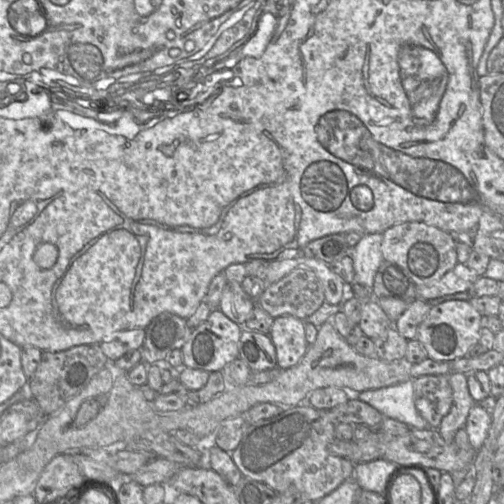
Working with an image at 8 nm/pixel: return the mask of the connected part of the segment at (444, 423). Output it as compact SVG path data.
M450 373L453 402L450 411L445 415L438 427L441 437L446 442L454 442L456 432L465 427L470 409L476 404L469 393L467 375Z

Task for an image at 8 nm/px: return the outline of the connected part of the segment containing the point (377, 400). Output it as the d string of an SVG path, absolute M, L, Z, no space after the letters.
M413 379L353 394L378 410L384 417L392 418L408 425L411 429L433 429L418 413L414 404Z

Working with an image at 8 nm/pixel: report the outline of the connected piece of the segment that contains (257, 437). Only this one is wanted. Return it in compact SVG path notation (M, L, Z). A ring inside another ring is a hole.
M300 403L272 418L250 424L241 442L230 454L243 476L267 485L277 494L298 492L305 502L312 503L332 493L352 477L355 465L350 460L334 456L328 451L328 445L335 440L334 431L337 424L329 410L316 409L308 403Z

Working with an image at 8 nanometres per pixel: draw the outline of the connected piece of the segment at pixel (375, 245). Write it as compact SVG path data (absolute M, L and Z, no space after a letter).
M383 233L366 234L351 249L355 276L352 283L372 289L374 278L384 258L381 244Z

